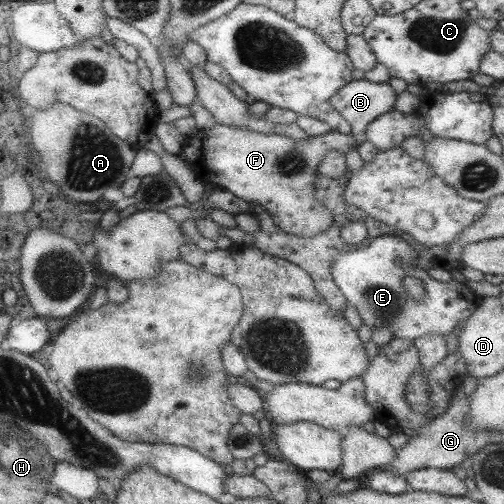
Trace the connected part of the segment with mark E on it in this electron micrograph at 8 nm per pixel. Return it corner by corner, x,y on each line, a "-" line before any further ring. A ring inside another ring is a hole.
384,235
375,238
367,247
358,247
339,255
331,262
332,278
356,308
364,324
378,326
382,322
390,324
394,337
402,337
412,341
419,336
436,333
448,336
453,328
466,320
483,302
483,298
472,291
467,282
441,282
419,266
402,267
400,258
414,258
416,251
404,237
-
414,277
425,282
426,295
416,301
403,289
402,279

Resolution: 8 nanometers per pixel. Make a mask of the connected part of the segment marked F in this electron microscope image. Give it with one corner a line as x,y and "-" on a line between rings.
216,123
211,128
202,128
192,137
186,137
181,148
182,158
190,170
196,173
198,180
204,184
212,184
215,188
229,190
246,202
261,204
274,219
274,222
288,234
306,238
326,232
334,222
333,214
315,197
315,182
319,177
320,163
329,152
337,150
346,155
349,150
357,148
358,142
351,134
330,131
320,136
309,136
296,141
285,134
266,134
244,127

